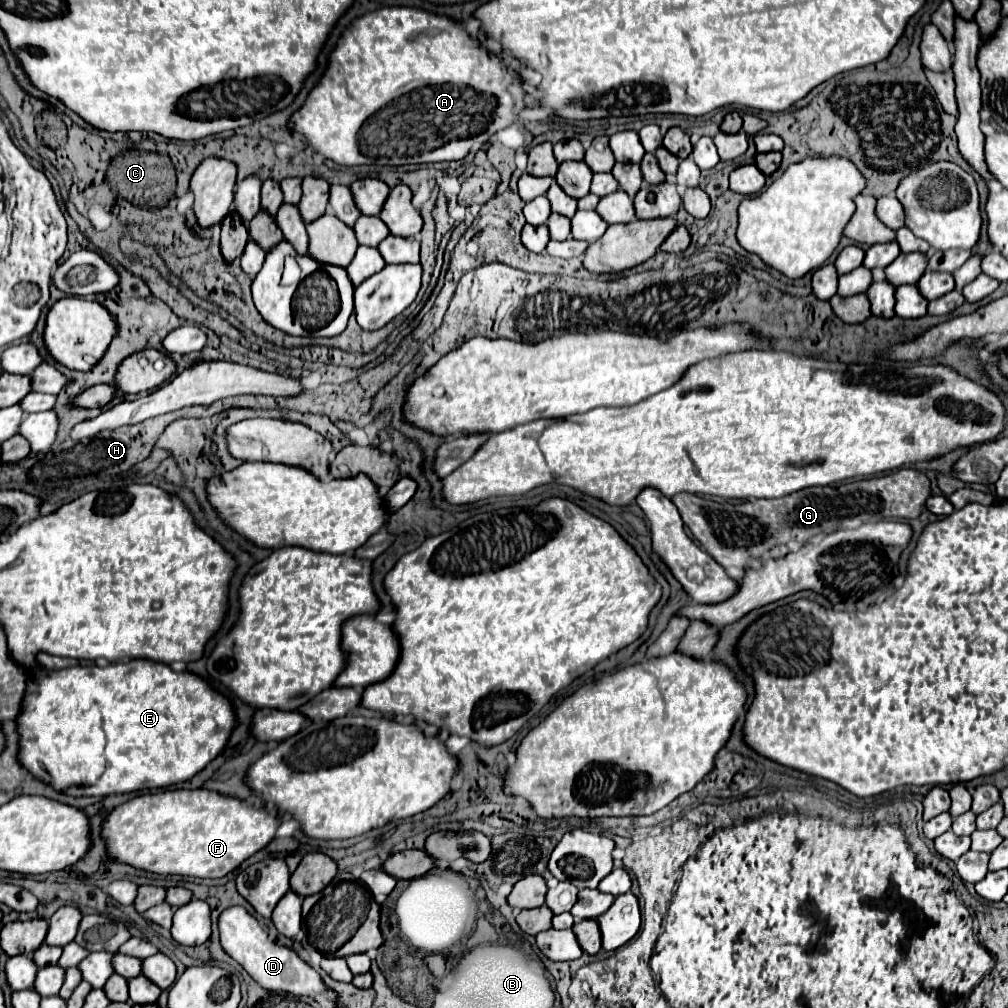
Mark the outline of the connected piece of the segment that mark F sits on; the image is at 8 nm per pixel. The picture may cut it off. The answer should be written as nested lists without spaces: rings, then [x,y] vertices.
[[[165,790],[157,794],[137,796],[113,808],[113,812],[109,812],[103,820],[101,838],[105,840],[105,848],[111,860],[129,864],[137,870],[165,876],[177,874],[189,878],[223,878],[251,854],[265,848],[273,840],[277,826],[277,814],[271,814],[267,810],[255,810],[253,806],[237,798],[227,798],[209,790]]]

